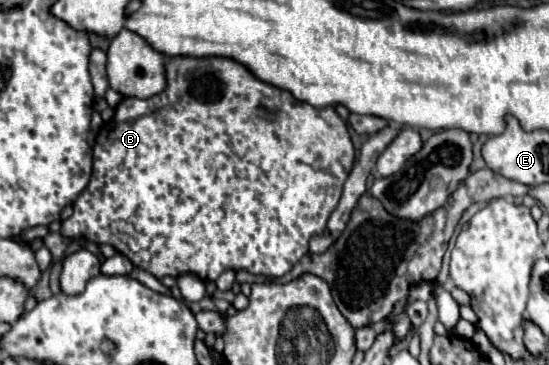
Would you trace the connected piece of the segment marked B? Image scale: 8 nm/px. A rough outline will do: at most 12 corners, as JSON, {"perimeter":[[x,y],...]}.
{"perimeter":[[232,58],[124,98],[62,236],[280,278],[346,122]]}

